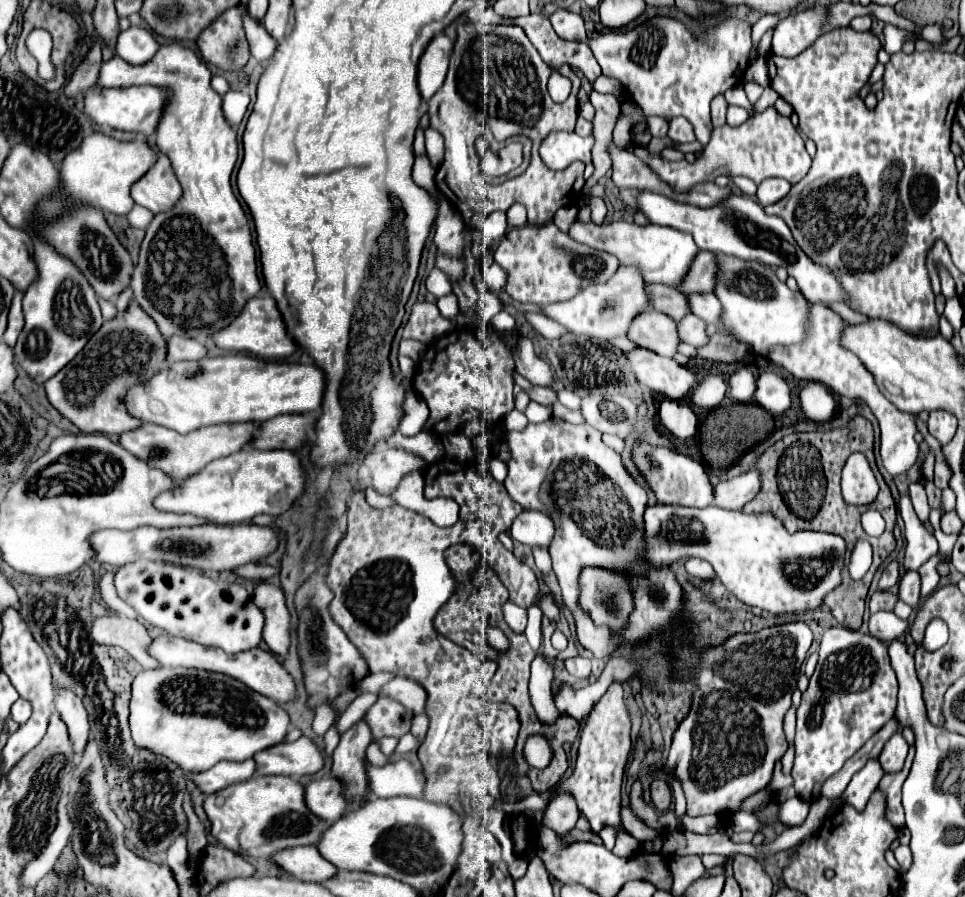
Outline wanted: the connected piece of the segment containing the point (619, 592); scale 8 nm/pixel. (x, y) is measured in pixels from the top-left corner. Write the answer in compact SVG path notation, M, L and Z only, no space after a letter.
M584 568L580 574L580 604L590 612L594 624L620 628L632 612L632 598L624 576L600 568Z

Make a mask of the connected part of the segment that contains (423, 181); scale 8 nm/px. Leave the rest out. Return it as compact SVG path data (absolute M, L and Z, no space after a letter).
M428 154L426 156L416 156L416 164L414 164L414 182L420 184L426 190L434 188L434 176L436 176L436 168L430 164Z

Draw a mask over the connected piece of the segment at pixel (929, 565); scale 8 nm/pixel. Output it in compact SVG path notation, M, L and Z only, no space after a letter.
M938 552L938 554L934 554L926 564L922 564L922 566L918 568L918 574L920 574L920 578L922 578L920 596L930 596L930 594L936 590L936 586L938 586L938 582L940 582L938 566L944 564L944 560L948 560L948 558L946 558L946 556L940 556L940 552Z

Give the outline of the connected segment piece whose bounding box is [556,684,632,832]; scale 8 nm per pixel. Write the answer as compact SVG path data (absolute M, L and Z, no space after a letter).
M612 684L608 692L600 698L596 708L588 714L588 720L582 724L580 748L576 758L576 768L570 778L566 778L556 792L568 792L576 798L580 812L588 818L594 832L600 832L604 826L622 826L620 824L620 786L624 776L624 764L632 748L630 740L630 716L622 700L622 684Z

